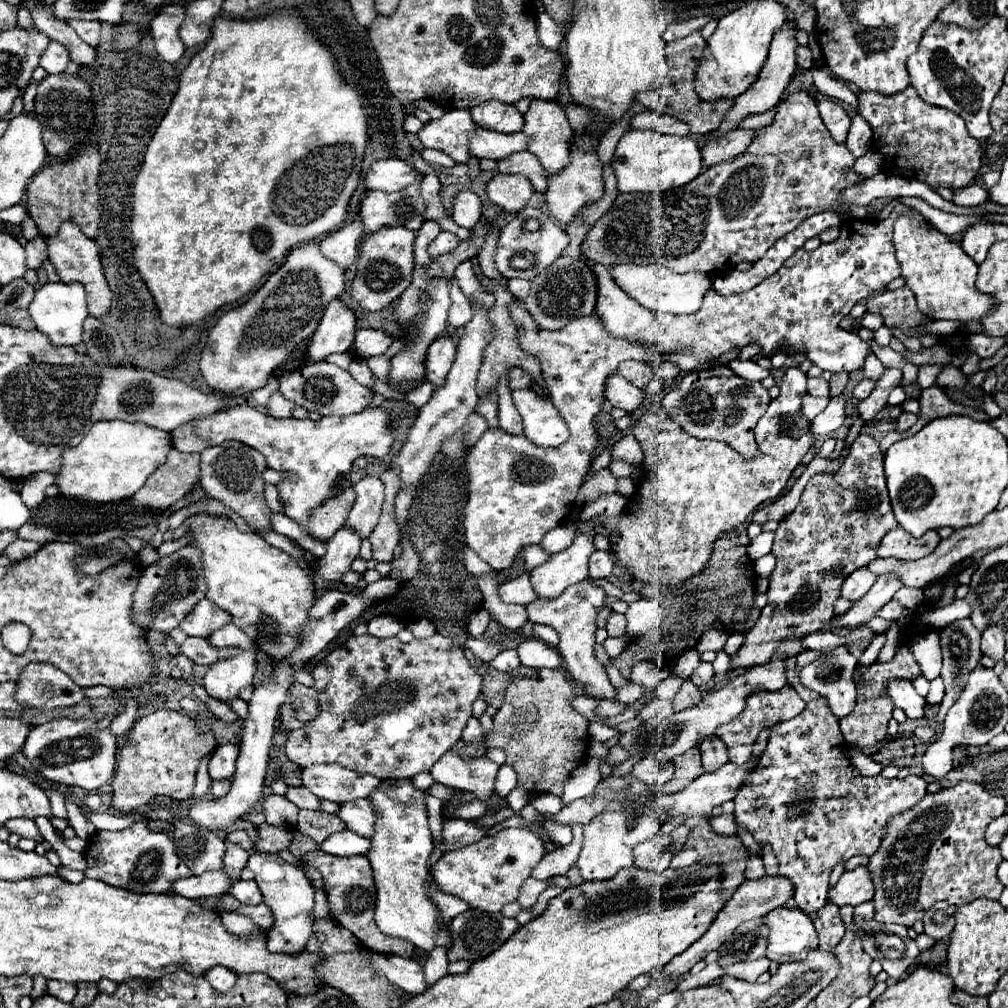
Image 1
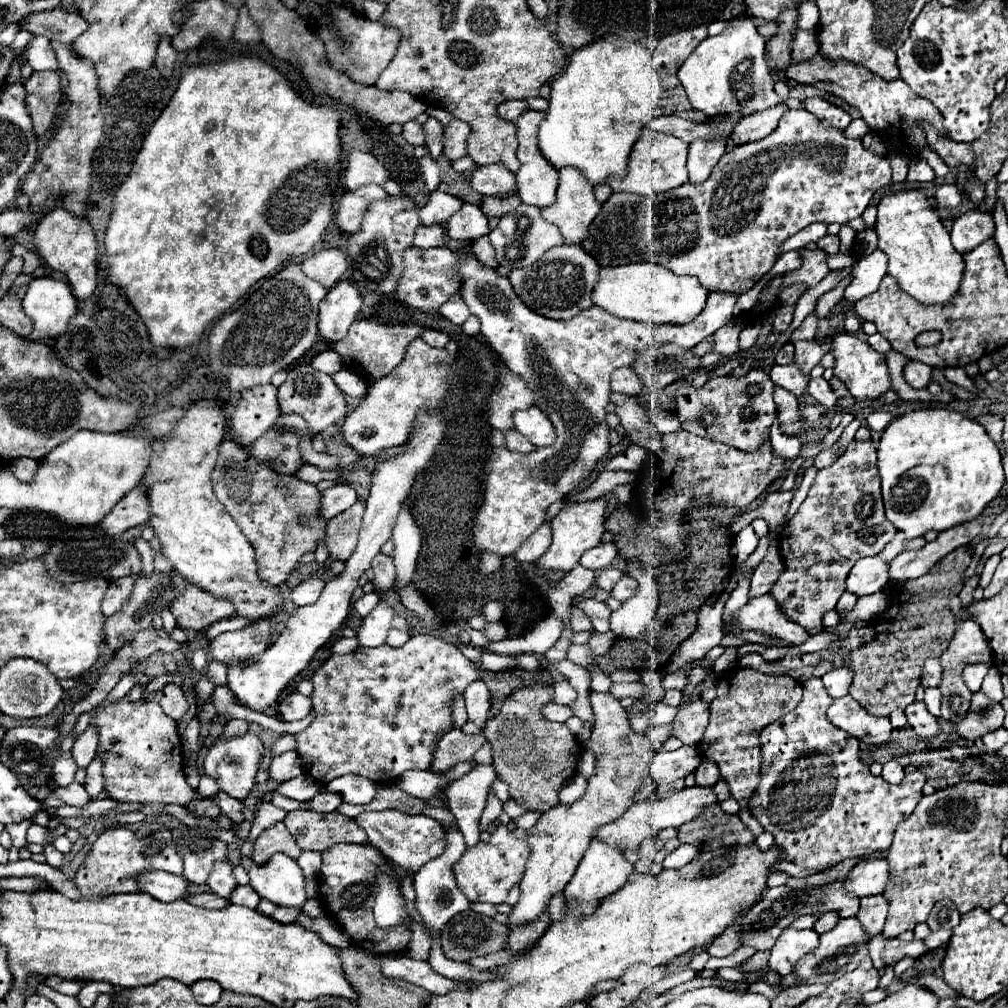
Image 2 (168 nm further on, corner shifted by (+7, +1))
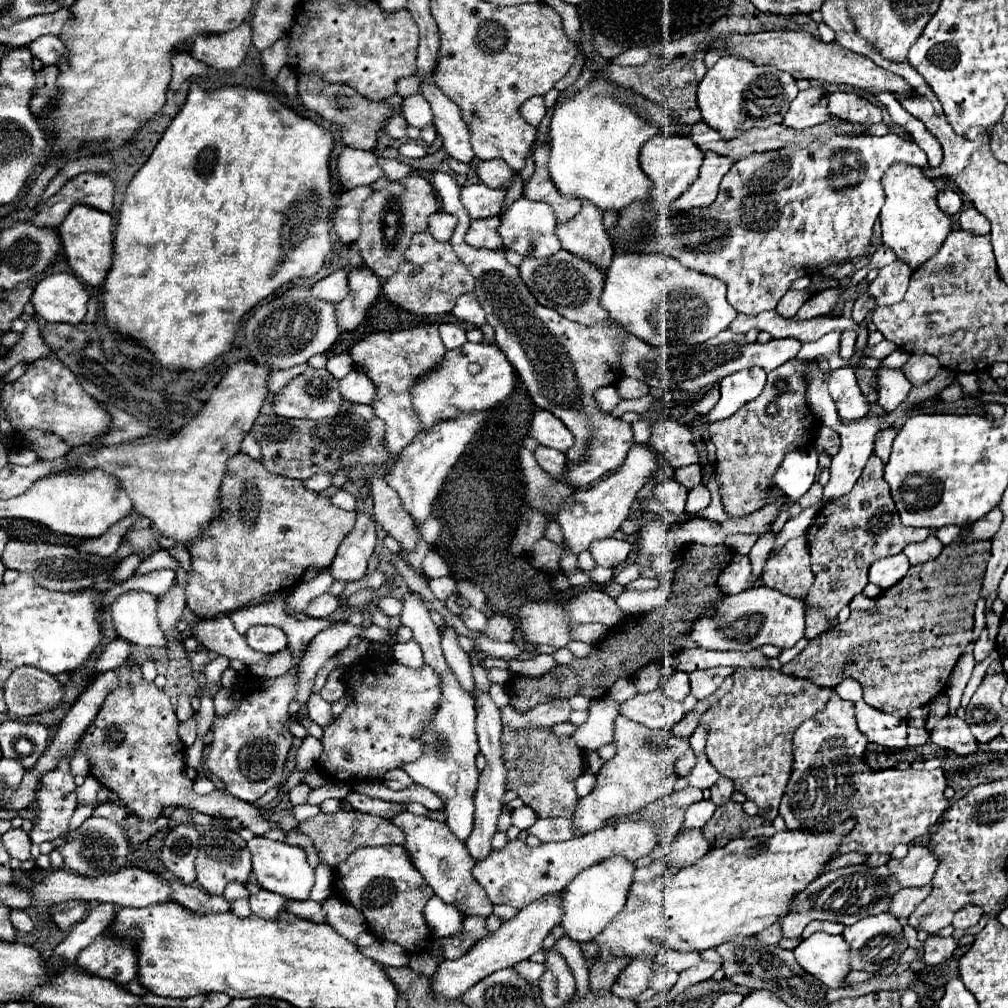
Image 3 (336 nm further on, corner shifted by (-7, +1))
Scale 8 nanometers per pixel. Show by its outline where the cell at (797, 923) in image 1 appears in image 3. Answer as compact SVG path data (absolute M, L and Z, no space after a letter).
M816 932L794 950L796 962L828 988L844 988L850 966L850 946L842 936Z

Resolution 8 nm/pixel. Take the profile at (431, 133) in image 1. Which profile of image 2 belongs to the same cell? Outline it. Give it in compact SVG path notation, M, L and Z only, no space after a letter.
M410 120L410 122L406 122L406 124L404 124L402 136L404 136L410 144L414 144L414 146L418 146L418 144L426 144L424 128L422 128L416 120Z

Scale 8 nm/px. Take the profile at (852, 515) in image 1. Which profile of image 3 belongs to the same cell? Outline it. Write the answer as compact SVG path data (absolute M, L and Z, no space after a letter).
M872 454L852 492L828 502L806 534L816 578L808 594L808 604L820 606L828 616L838 616L838 612L868 584L868 568L872 562L900 554L906 544L922 542L930 534L930 528L902 526L898 510L890 498L888 482L884 480L884 464Z

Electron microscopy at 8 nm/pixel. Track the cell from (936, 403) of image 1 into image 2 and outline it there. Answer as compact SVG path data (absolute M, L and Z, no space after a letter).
M910 362L910 364L904 366L904 378L916 390L926 390L928 388L930 372L932 372L932 368L922 364L922 362Z

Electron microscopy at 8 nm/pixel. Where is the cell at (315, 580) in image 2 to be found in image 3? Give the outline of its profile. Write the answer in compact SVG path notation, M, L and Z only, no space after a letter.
M322 594L320 598L314 598L310 602L310 606L306 608L306 616L310 618L326 618L330 614L334 614L338 608L338 600L330 594Z

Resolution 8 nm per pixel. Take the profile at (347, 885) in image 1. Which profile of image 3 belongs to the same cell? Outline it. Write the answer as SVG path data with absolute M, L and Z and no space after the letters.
M404 846L358 848L344 862L340 862L340 866L336 866L332 890L334 896L350 902L366 916L368 928L378 940L400 944L410 954L428 950L432 932L424 922L422 908L434 896L434 890L414 868Z

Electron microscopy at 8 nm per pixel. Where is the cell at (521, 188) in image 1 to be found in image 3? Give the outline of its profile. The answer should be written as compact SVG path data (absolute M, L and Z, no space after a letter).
M484 160L478 164L478 178L492 188L500 186L510 186L512 184L512 170L508 170L508 164L502 160Z

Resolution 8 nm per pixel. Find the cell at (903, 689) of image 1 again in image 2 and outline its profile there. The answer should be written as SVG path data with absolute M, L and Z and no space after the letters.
M912 702L906 706L906 718L908 718L908 724L916 730L918 736L922 738L932 738L940 732L940 726L938 726L938 720L936 716L932 716L928 710L926 710L926 704L924 702Z

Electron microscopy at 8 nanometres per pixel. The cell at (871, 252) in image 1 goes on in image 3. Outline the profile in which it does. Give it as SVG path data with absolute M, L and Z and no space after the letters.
M878 368L878 404L886 410L892 412L902 404L912 388L912 384L906 380L906 376L900 370L886 370Z

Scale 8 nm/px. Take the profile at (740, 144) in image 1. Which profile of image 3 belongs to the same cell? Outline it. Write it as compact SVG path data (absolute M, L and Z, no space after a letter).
M812 86L796 96L788 114L784 116L784 124L794 130L804 130L814 124L824 124L830 118L832 114L828 110L828 92L820 86Z

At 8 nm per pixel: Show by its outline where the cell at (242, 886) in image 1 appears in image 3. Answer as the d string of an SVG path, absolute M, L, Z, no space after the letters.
M260 890L250 896L252 914L264 920L276 920L282 912L286 912L286 904L288 904L288 898L280 894L272 894L268 890Z

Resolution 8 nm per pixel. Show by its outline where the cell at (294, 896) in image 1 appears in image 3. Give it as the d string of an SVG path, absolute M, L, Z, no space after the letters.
M254 836L248 840L248 850L252 854L252 868L260 888L282 894L290 900L308 900L314 886L314 870L306 860L306 852L300 846L290 846L286 842L274 842L264 836Z

